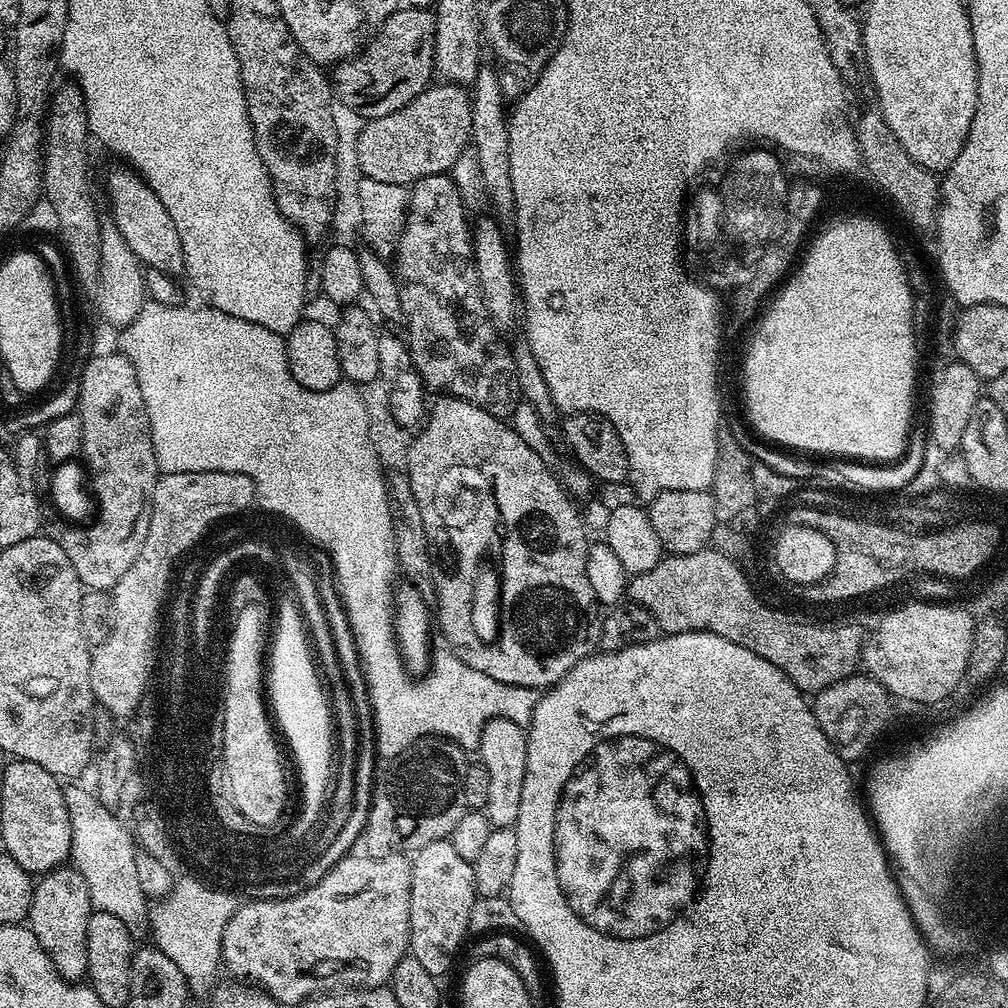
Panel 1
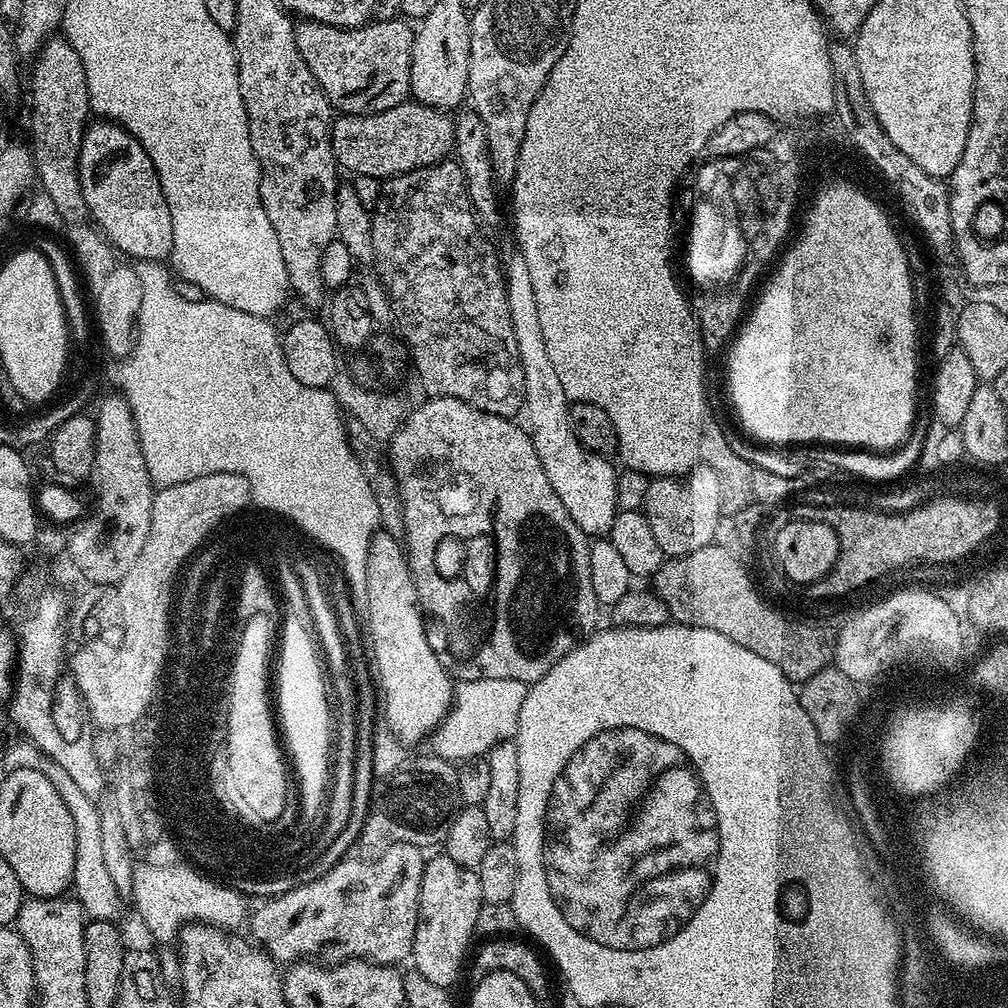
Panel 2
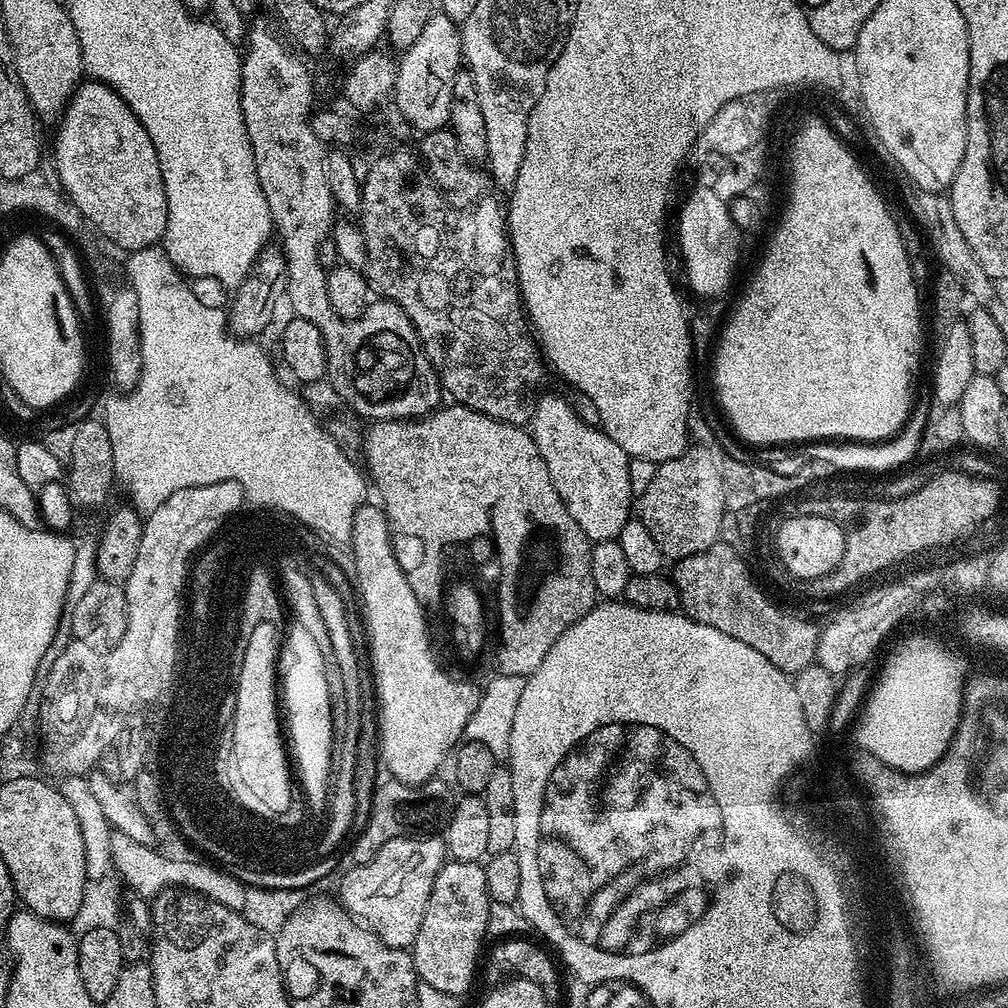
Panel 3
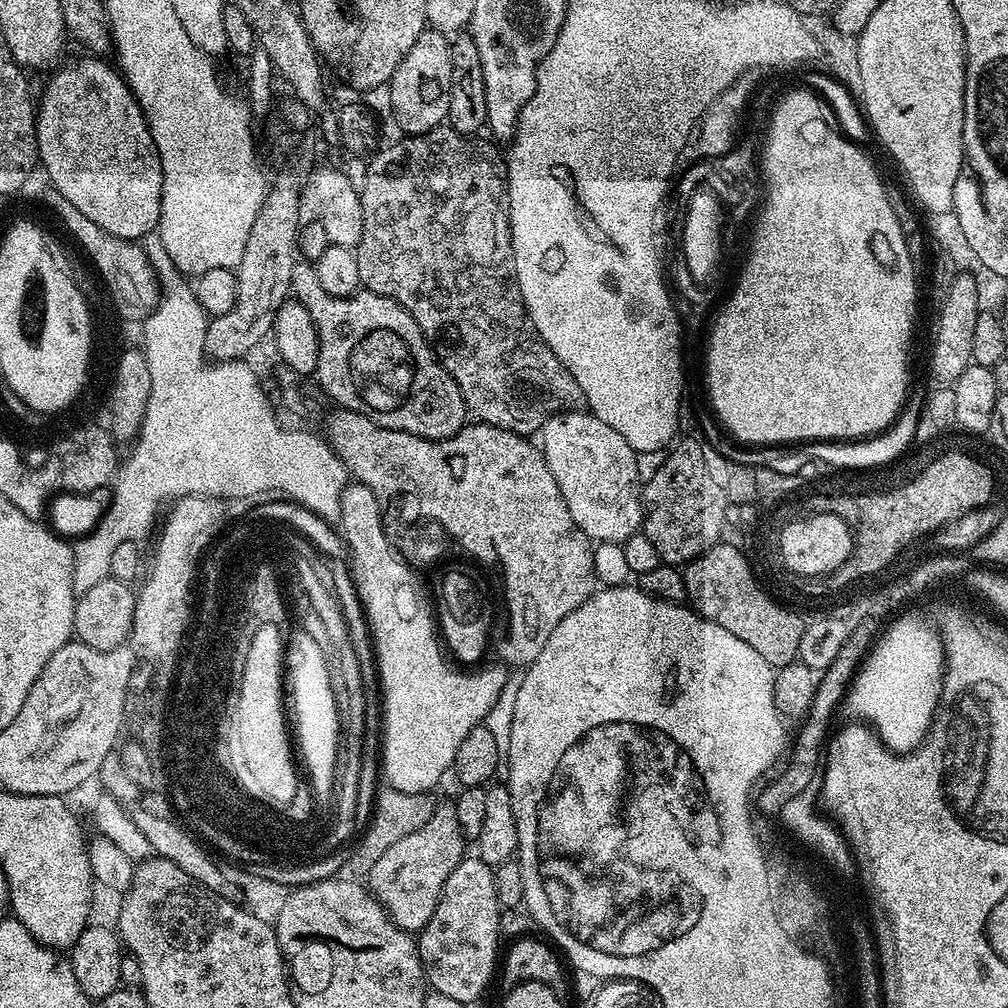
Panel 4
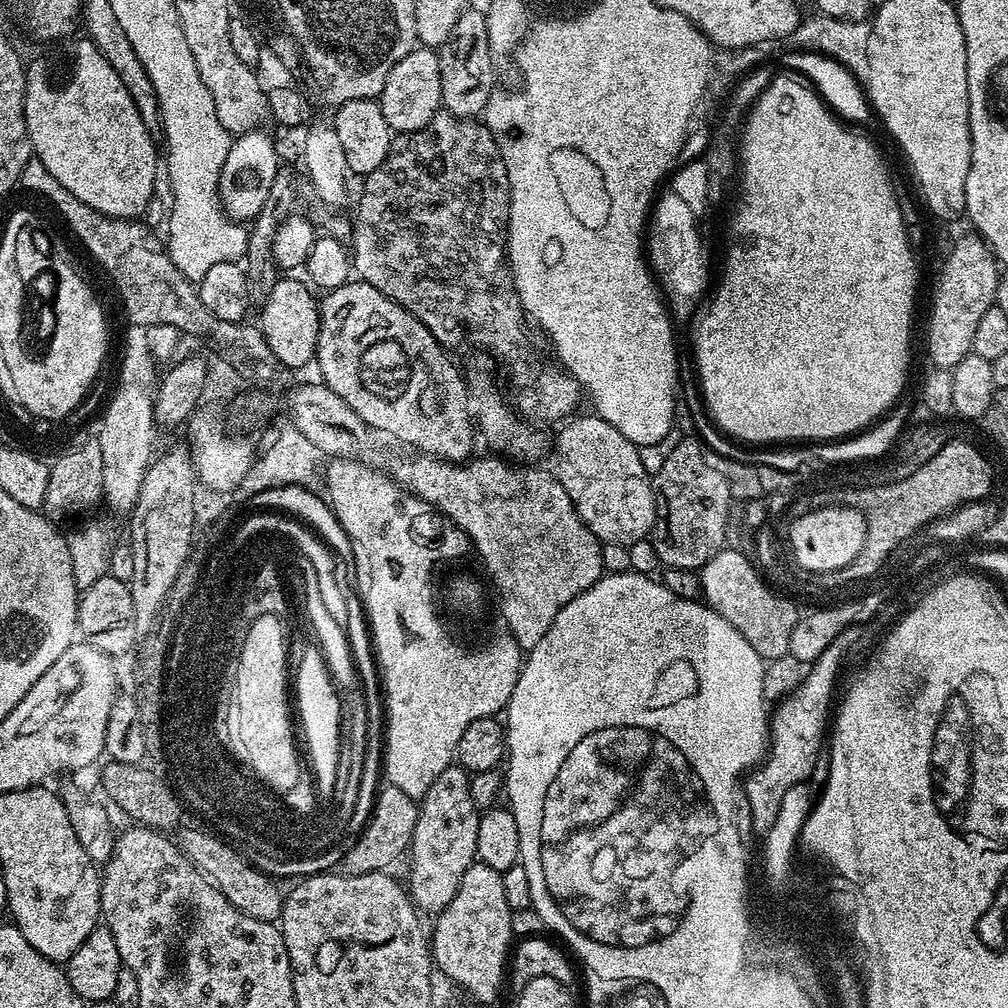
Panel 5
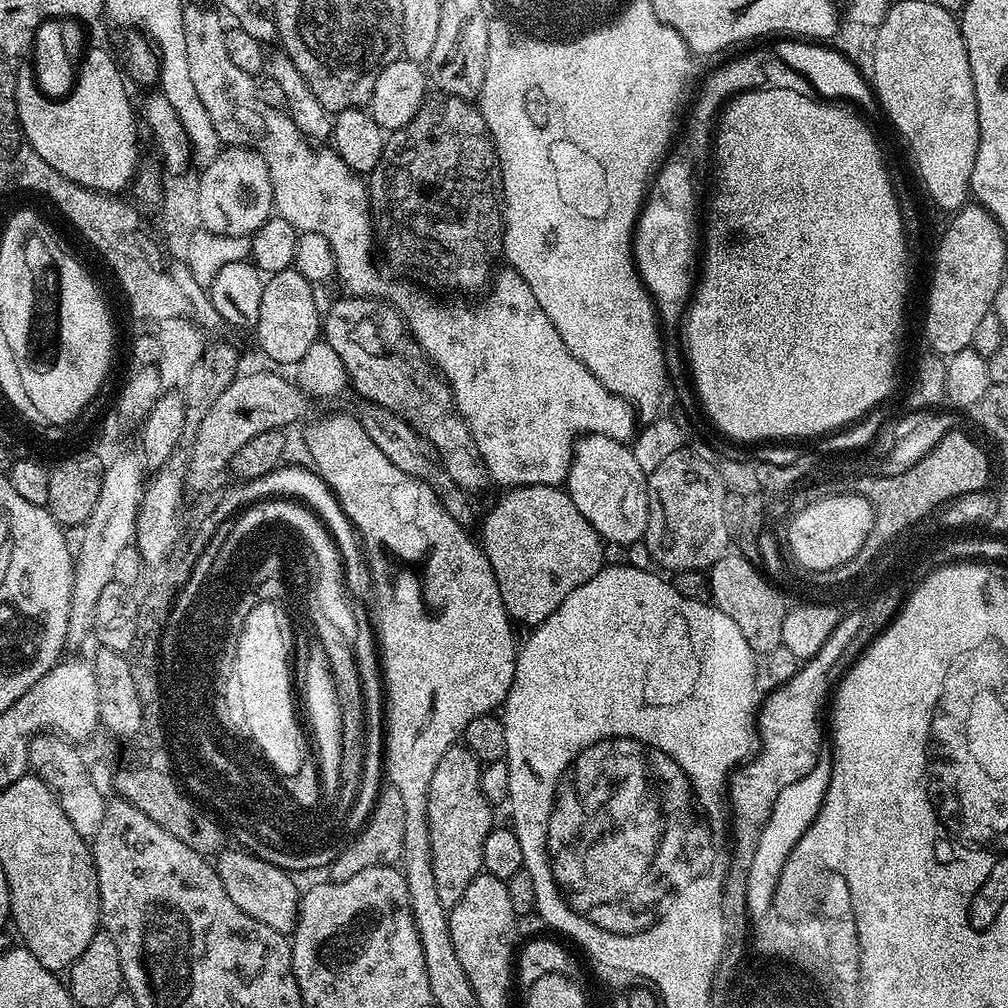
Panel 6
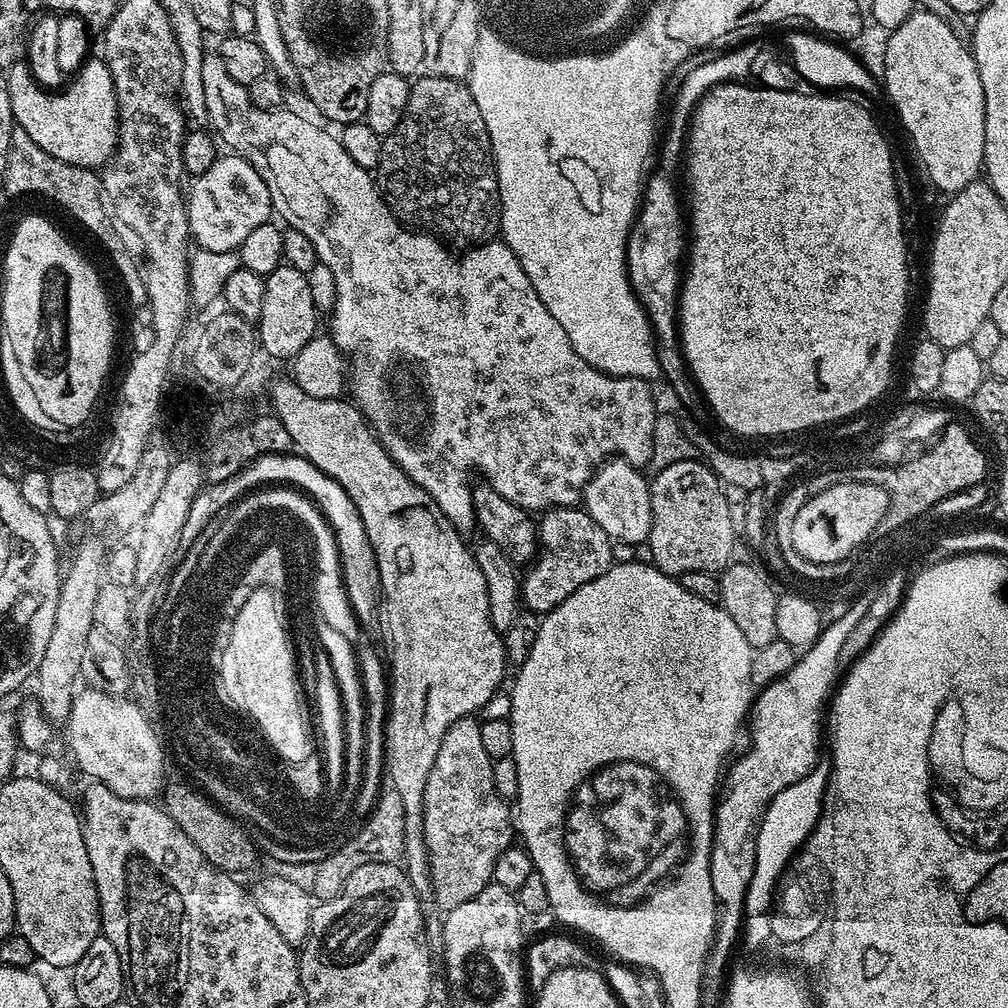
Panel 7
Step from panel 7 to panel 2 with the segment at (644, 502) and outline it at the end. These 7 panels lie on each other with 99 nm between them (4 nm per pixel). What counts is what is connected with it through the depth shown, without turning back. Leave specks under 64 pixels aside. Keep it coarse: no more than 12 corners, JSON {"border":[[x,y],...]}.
{"border":[[519,247],[502,252],[526,431],[587,536],[610,532],[618,468],[574,434]]}

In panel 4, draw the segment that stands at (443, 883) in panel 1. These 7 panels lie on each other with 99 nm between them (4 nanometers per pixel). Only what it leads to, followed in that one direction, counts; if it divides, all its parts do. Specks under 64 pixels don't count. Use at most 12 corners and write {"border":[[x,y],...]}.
{"border":[[454,866],[418,934],[431,991],[472,1006],[497,975],[494,868]]}

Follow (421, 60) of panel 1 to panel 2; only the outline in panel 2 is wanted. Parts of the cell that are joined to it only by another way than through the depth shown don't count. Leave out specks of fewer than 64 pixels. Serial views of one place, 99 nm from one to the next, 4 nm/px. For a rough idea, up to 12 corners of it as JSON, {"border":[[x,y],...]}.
{"border":[[297,19],[328,103],[369,116],[410,96],[414,28]]}

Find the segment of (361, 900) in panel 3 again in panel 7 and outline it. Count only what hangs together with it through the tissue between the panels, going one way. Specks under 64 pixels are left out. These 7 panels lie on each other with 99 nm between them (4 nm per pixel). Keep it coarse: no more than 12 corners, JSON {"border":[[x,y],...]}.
{"border":[[479,723],[446,730],[424,791],[435,903],[493,883],[514,816]]}

